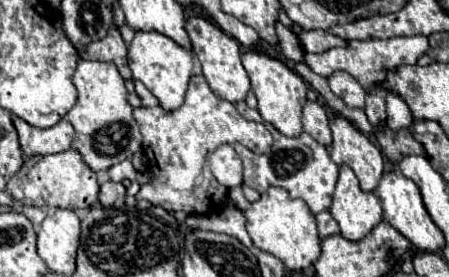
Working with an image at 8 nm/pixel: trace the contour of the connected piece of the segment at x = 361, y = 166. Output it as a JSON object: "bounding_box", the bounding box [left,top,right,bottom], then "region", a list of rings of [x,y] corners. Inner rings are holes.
{"bounding_box":[330,117,384,191],"region":[[[344,117],[330,121],[332,129],[332,147],[330,157],[336,165],[348,165],[358,181],[362,191],[376,191],[378,181],[384,173],[384,159],[380,149],[356,129],[356,125]]]}

